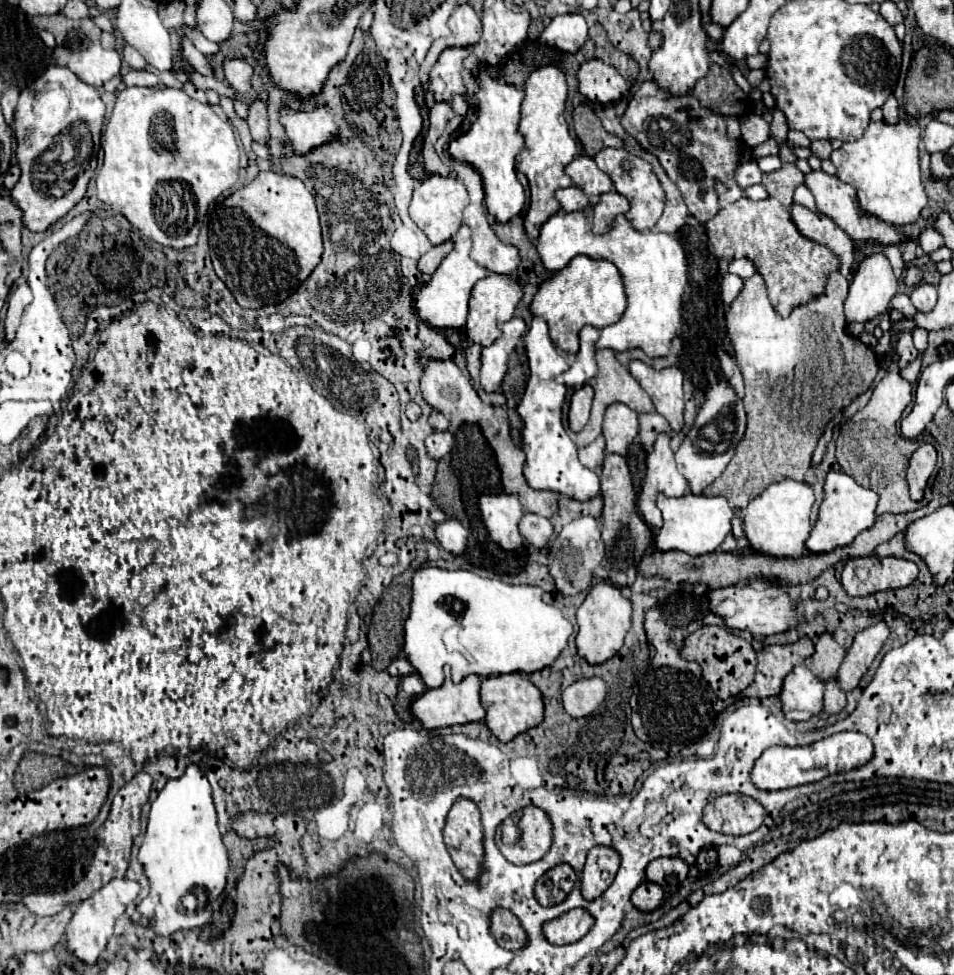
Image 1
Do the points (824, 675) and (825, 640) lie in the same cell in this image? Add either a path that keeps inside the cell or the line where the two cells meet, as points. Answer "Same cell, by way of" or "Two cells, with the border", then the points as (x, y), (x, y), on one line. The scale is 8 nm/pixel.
Same cell, by way of (829, 658)

